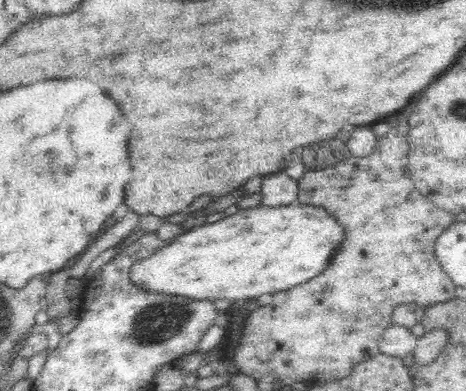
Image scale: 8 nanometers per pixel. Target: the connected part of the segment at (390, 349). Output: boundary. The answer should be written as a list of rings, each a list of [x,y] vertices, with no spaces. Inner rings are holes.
[[[390,324],[382,333],[379,342],[379,353],[403,359],[407,354],[413,353],[418,339],[411,329]]]

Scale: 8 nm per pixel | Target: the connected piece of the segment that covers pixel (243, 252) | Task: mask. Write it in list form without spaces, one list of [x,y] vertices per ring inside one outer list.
[[[299,204],[286,207],[256,206],[238,210],[232,216],[214,223],[204,223],[178,235],[177,239],[153,252],[152,256],[134,263],[129,272],[129,281],[144,292],[186,296],[190,300],[256,299],[262,294],[290,290],[296,284],[318,276],[330,264],[344,238],[343,228],[322,207]]]

